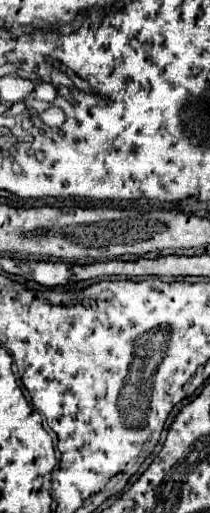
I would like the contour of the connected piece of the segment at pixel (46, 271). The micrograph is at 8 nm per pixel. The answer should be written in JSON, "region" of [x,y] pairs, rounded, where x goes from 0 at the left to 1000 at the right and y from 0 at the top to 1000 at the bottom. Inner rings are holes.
{"region":[[[143,511],[152,542],[200,558],[276,558],[333,550],[333,515],[305,511]]]}

